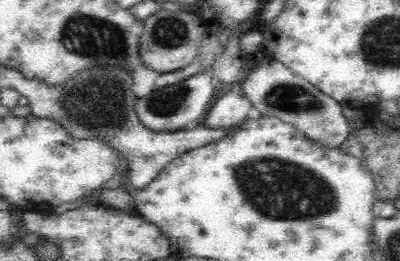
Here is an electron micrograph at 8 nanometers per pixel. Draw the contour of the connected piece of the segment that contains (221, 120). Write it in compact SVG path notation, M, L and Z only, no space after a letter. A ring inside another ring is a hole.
M232 84L232 90L220 96L204 114L206 128L230 128L234 124L242 124L246 118L254 114L254 106L250 104L242 84Z

